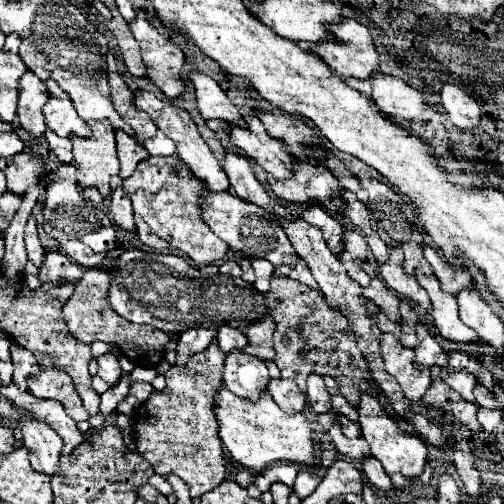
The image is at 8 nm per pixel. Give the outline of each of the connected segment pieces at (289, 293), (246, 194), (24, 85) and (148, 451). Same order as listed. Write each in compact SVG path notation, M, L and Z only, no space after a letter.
M281 275L277 279L271 279L271 287L263 297L265 297L265 305L277 325L275 337L273 337L273 349L275 349L273 361L281 369L281 377L295 379L297 385L303 389L304 382L309 375L314 373L330 375L338 381L339 394L349 401L351 407L357 407L359 393L369 393L373 397L377 395L377 389L371 385L371 379L369 379L368 385L367 378L362 376L363 374L369 375L367 363L365 363L361 351L357 349L355 335L353 335L347 319L339 311L333 311L319 291L313 291L313 289L301 285L299 281L293 281L289 277Z
M227 151L225 153L223 169L227 171L227 177L229 177L229 181L231 181L231 185L233 185L233 189L235 189L235 193L237 193L239 199L255 203L255 205L261 205L265 211L269 211L269 213L273 213L277 217L293 219L293 215L289 215L285 207L277 205L275 199L273 199L273 195L269 195L263 189L263 185L255 179L253 169L251 169L249 161L243 155Z
M25 71L19 79L17 117L19 117L19 125L29 133L33 143L39 141L45 133L45 119L41 109L47 99L49 95L43 81L35 73Z
M213 339L211 345L203 353L193 355L191 361L193 361L191 369L189 369L189 365L185 365L183 369L171 367L165 373L167 387L163 391L153 391L149 401L145 401L143 405L139 405L135 409L135 413L133 413L133 431L135 431L135 443L137 443L137 449L139 449L139 455L143 455L151 463L155 473L179 475L187 483L187 487L191 491L191 497L201 497L203 493L213 491L225 479L223 447L221 447L221 439L217 435L219 425L217 425L217 419L215 419L215 413L213 413L213 395L223 385L221 373L223 373L225 353L219 351L219 345Z

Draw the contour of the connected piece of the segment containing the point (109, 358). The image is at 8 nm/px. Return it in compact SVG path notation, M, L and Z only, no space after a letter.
M103 355L103 357L97 357L97 365L99 365L99 371L97 375L107 383L107 385L115 385L121 377L121 365L119 365L119 359L115 355Z

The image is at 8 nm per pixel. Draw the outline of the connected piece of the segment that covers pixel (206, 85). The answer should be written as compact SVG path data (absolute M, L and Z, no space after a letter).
M191 73L189 79L195 87L197 109L203 119L221 119L231 125L235 125L237 119L241 119L237 107L229 101L225 91L211 77L201 73Z

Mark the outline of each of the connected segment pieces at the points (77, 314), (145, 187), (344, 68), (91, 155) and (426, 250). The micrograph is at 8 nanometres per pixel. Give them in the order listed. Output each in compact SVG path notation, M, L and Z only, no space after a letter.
M87 269L83 279L79 279L75 283L75 295L63 307L63 317L65 317L65 323L69 327L69 333L87 345L91 345L95 341L111 343L111 345L119 347L119 351L123 355L127 355L129 361L135 363L137 367L153 367L155 369L165 359L165 355L163 355L165 345L169 341L173 341L171 333L157 331L155 327L149 327L149 325L129 323L121 315L117 315L111 309L111 305L107 303L109 283L111 283L111 275L105 269Z
M149 157L141 161L135 173L123 181L123 189L133 201L135 233L145 245L159 251L179 249L187 253L195 265L209 265L227 257L227 243L215 237L199 215L199 195L203 195L207 187L191 175L191 169L179 157Z
M343 19L331 25L335 41L311 43L311 51L343 77L369 79L379 69L379 55L371 43L367 27L357 25L355 19Z
M89 121L89 127L93 131L91 137L73 135L77 183L81 187L95 187L103 197L109 197L109 179L119 175L113 127L109 121Z
M429 243L423 245L423 255L425 255L427 263L433 267L433 273L439 279L443 291L457 295L459 289L467 287L467 283L471 281L471 275L467 269L463 269L461 265L449 265L443 259L443 255L437 253Z

